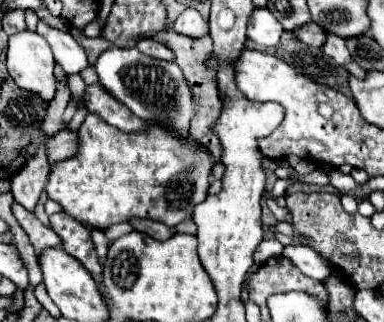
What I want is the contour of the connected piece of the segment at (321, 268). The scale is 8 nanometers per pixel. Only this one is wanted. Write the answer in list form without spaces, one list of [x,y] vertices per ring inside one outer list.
[[[287,245],[283,255],[287,259],[291,259],[293,265],[297,265],[311,279],[317,279],[317,281],[323,283],[331,275],[329,265],[311,247],[305,247],[305,245]]]

